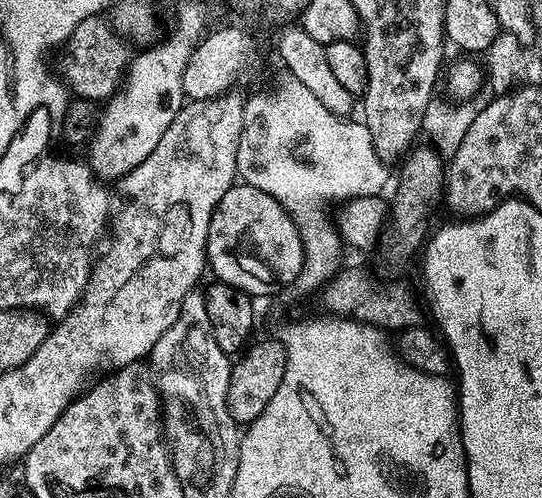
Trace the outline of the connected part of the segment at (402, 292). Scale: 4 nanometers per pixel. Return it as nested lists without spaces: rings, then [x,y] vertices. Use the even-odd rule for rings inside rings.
[[[347,267],[340,268],[339,272],[322,286],[323,305],[327,308],[324,310],[338,317],[349,317],[360,323],[377,325],[384,331],[392,331],[391,329],[402,331],[422,326],[425,313],[421,305],[419,310],[410,287],[395,285],[399,283],[384,283],[378,276],[376,277],[371,273],[358,273],[357,270],[347,269]]]

